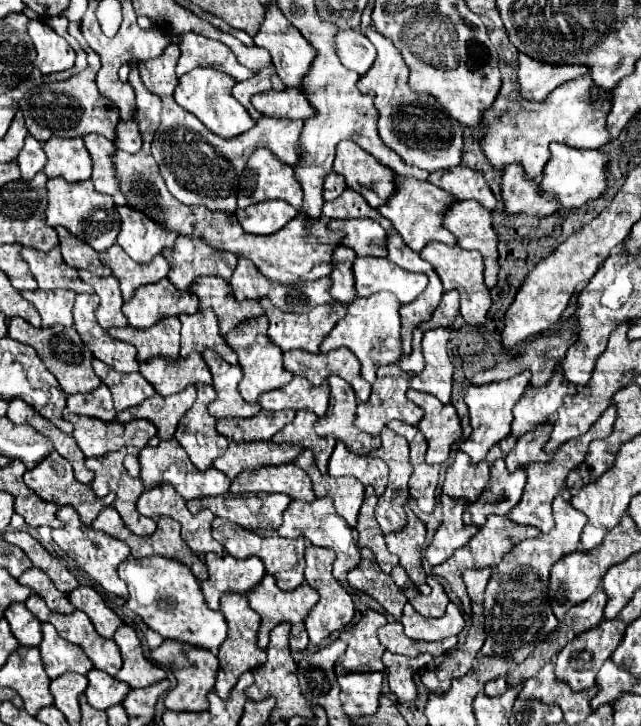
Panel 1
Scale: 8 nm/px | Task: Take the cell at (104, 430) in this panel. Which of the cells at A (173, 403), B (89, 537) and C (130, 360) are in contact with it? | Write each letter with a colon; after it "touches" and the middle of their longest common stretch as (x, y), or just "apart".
A: touches (142, 418)
B: apart
C: apart

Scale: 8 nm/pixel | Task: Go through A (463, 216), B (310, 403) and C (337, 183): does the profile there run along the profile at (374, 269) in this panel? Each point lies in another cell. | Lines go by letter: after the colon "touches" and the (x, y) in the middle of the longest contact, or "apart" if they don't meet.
A: apart
B: apart
C: apart

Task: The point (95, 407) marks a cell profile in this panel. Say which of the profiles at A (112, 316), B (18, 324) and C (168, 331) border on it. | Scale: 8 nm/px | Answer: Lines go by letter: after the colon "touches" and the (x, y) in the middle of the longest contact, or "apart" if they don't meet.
A: apart
B: touches (85, 391)
C: apart

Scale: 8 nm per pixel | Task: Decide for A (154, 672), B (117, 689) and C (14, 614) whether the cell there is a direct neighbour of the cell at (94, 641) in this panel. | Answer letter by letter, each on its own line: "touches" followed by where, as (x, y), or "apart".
A: touches (120, 655)
B: touches (104, 671)
C: touches (32, 613)

